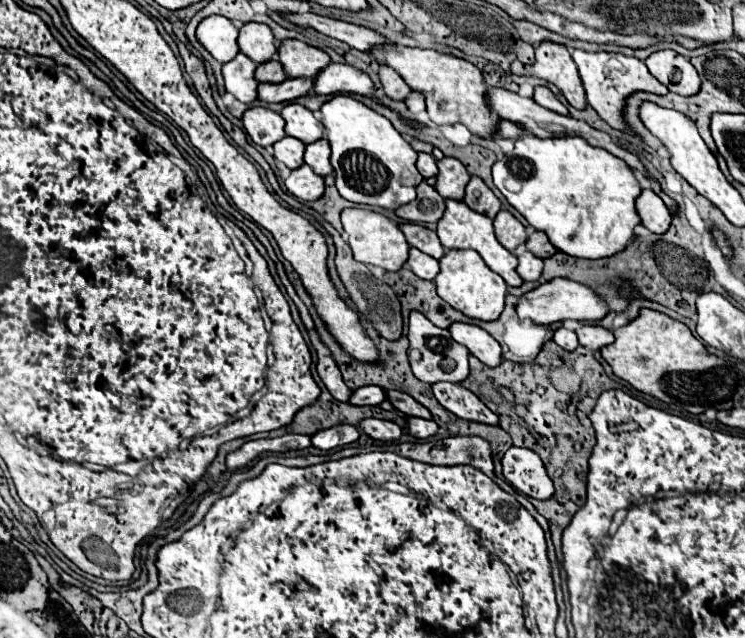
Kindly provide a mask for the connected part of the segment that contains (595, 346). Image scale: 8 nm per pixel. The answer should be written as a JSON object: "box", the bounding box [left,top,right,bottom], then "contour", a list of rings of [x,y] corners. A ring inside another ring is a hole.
{"box":[577,324,615,352],"contour":[[[585,324],[585,326],[581,326],[581,328],[577,330],[577,338],[579,338],[579,344],[581,344],[581,346],[585,346],[585,348],[589,348],[589,350],[593,350],[593,352],[597,352],[597,350],[601,350],[601,348],[613,344],[613,340],[615,340],[613,332],[601,328],[601,326],[595,326],[595,324]]]}

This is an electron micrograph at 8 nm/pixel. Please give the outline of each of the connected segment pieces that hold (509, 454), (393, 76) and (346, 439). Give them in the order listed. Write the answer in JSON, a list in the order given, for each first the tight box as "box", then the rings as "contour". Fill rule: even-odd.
[{"box":[501,448,553,500],"contour":[[[509,448],[501,462],[503,476],[519,492],[537,500],[549,500],[553,496],[553,482],[547,476],[541,458],[533,450]]]},{"box":[379,66,411,100],"contour":[[[389,66],[379,68],[379,80],[381,80],[385,94],[393,100],[403,100],[411,92],[411,88],[401,80],[401,76],[397,72],[393,72],[393,68],[389,68]]]},{"box":[311,424,359,452],"contour":[[[339,424],[327,430],[319,430],[311,436],[311,444],[323,452],[335,450],[335,448],[343,448],[351,442],[355,442],[359,438],[359,430],[355,426],[349,424]]]}]

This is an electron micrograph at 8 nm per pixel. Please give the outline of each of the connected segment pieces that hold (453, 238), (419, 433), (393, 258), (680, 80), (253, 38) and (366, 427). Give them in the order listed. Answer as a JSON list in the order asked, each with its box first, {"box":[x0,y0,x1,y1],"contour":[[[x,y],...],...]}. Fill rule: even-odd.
[{"box":[437,200,523,286],"contour":[[[447,200],[447,210],[437,224],[437,236],[443,244],[443,248],[447,248],[447,250],[467,250],[467,248],[477,250],[481,254],[481,258],[485,260],[485,264],[493,272],[497,272],[507,282],[507,286],[521,286],[523,284],[521,276],[517,274],[517,256],[511,254],[507,248],[503,248],[497,242],[497,238],[493,234],[493,220],[489,220],[483,214],[473,212],[465,202]]]},{"box":[407,418,439,440],"contour":[[[407,418],[407,432],[419,440],[425,440],[433,434],[437,434],[439,426],[433,420],[423,420],[423,418]]]},{"box":[341,208,411,272],"contour":[[[347,208],[341,212],[341,222],[349,236],[349,246],[357,262],[369,264],[369,266],[381,266],[387,272],[397,272],[403,268],[403,264],[409,258],[411,246],[407,244],[399,226],[391,222],[387,216],[367,210],[367,208]]]},{"box":[645,50,701,96],"contour":[[[673,50],[653,52],[645,60],[649,72],[669,88],[669,92],[681,96],[693,96],[701,88],[701,80],[693,64]]]},{"box":[239,22,277,64],"contour":[[[249,22],[239,30],[239,48],[255,64],[273,60],[277,54],[273,32],[265,24],[257,24],[257,22]]]},{"box":[359,418,401,442],"contour":[[[377,418],[361,420],[359,430],[365,432],[367,436],[371,436],[373,440],[381,440],[381,442],[391,442],[391,440],[397,440],[401,436],[401,428],[395,422],[377,420]]]}]

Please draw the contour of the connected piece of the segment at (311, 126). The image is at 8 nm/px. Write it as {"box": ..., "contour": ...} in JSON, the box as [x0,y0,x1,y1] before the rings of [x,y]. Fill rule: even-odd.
{"box":[281,104,323,144],"contour":[[[287,104],[281,112],[283,120],[285,120],[285,134],[293,136],[297,140],[301,140],[303,144],[311,144],[323,138],[323,124],[315,118],[315,114],[311,110],[307,110],[301,104]]]}

